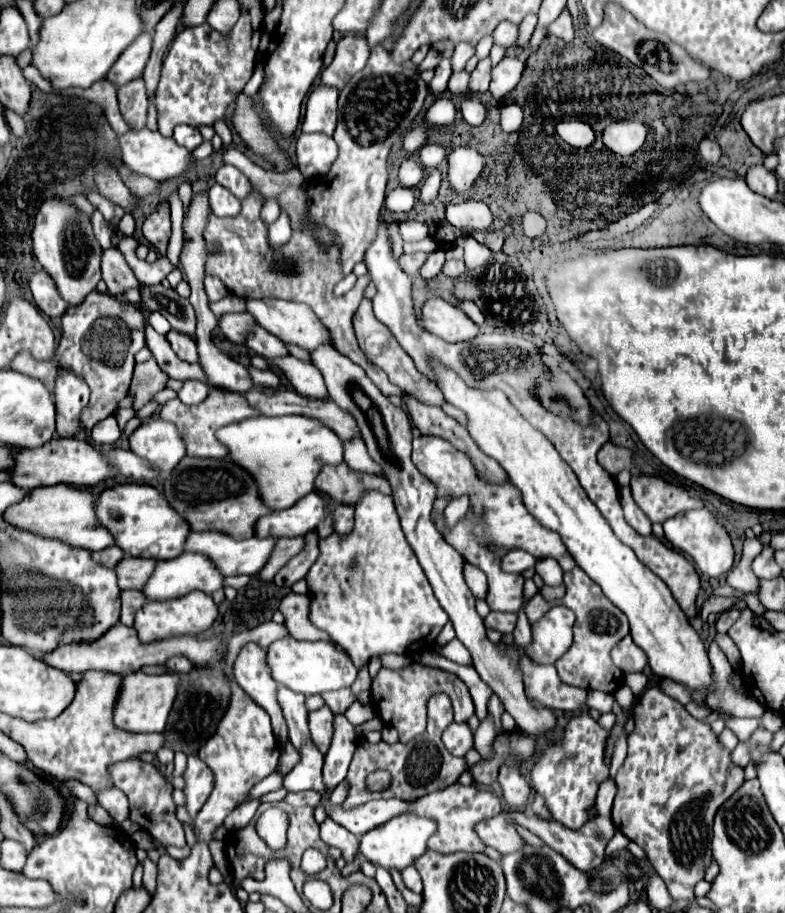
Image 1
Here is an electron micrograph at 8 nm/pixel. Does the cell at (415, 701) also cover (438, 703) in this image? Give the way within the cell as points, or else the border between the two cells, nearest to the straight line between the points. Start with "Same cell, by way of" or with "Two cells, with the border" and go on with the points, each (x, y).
Two cells, with the border (399, 742), (409, 743), (427, 729), (427, 702), (434, 693), (445, 693), (450, 698), (454, 722)

